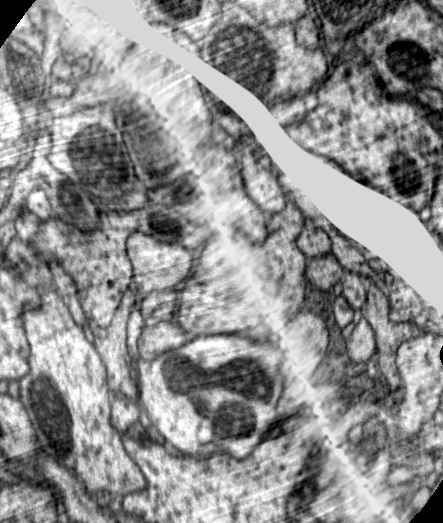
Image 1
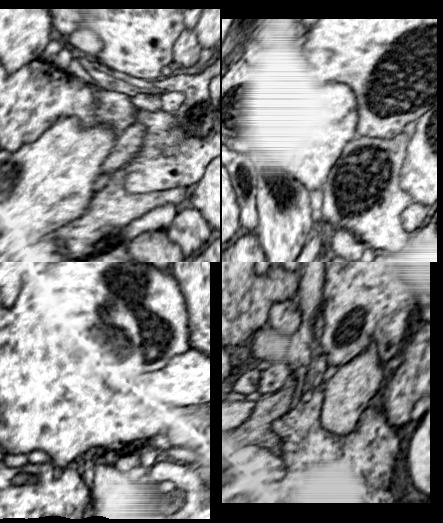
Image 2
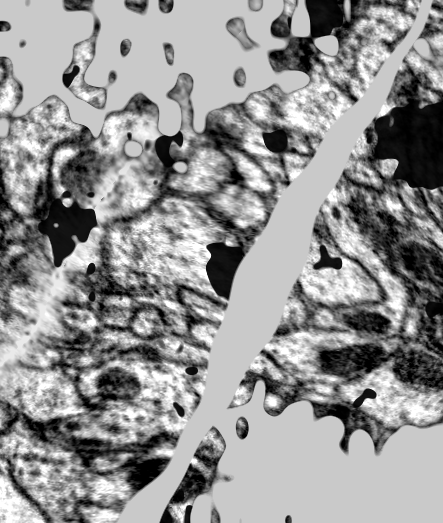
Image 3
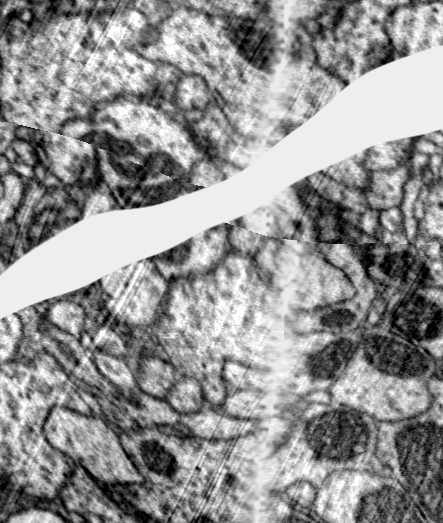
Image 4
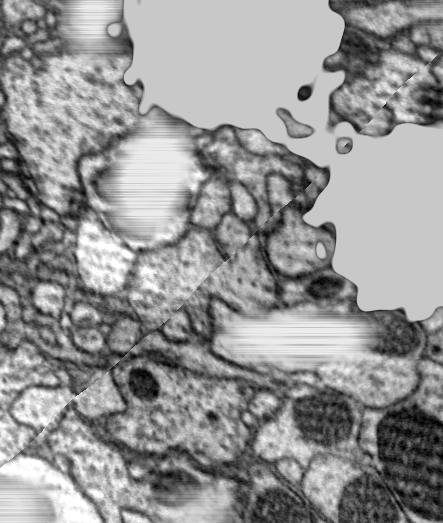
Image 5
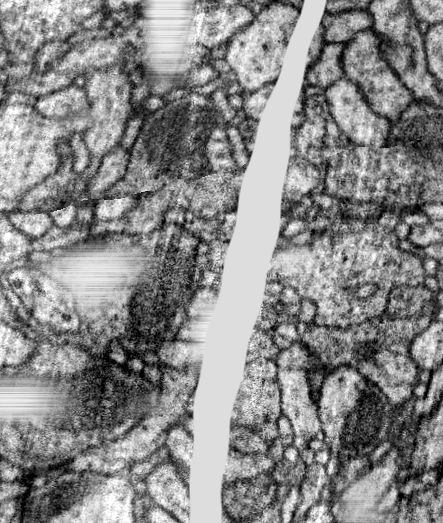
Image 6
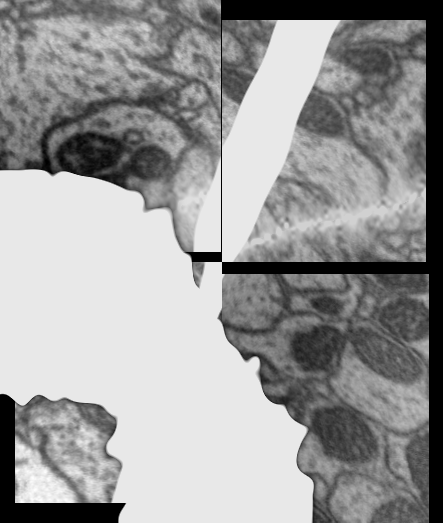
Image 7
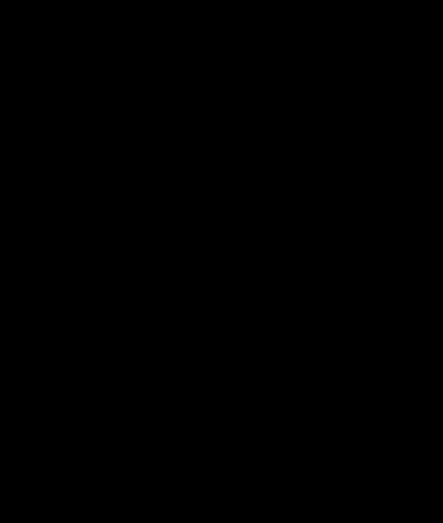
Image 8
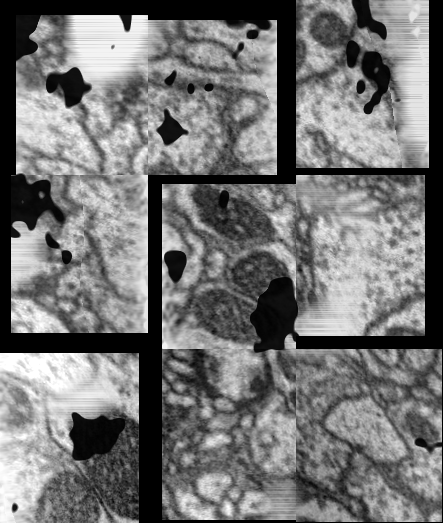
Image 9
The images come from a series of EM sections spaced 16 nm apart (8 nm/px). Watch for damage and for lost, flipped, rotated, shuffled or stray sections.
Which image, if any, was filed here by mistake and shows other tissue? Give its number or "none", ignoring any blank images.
6

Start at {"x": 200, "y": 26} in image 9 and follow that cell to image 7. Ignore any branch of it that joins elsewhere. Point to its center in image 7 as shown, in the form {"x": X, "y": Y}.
{"x": 300, "y": 347}

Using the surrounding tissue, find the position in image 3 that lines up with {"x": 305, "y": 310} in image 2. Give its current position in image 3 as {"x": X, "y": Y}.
{"x": 152, "y": 341}

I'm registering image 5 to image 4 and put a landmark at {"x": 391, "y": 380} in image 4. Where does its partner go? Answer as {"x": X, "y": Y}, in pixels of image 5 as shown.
{"x": 380, "y": 359}

